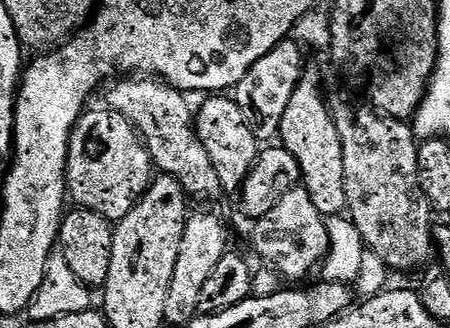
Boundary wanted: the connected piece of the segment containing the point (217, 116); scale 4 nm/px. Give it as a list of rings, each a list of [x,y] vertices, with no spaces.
[[[233,97],[207,98],[210,99],[202,107],[197,107],[194,131],[200,144],[204,144],[204,152],[208,152],[208,160],[212,160],[212,168],[216,168],[216,177],[220,179],[223,191],[227,195],[237,195],[258,164],[260,143],[256,140],[256,136],[252,136],[252,128],[248,128],[244,120],[244,112],[240,112]]]

